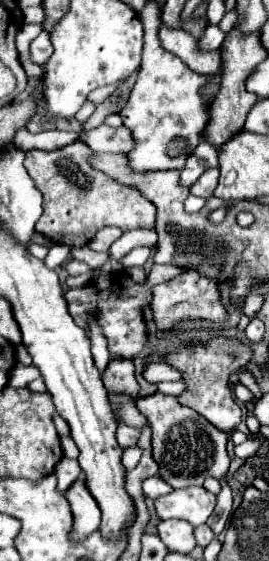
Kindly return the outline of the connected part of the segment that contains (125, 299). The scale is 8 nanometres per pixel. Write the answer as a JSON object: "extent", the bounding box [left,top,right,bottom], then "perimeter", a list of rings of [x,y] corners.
{"extent":[67,265,183,359],"perimeter":[[[155,265],[152,267],[143,285],[135,283],[125,271],[111,271],[111,273],[99,273],[81,287],[71,288],[67,291],[67,307],[73,321],[89,333],[89,315],[95,315],[95,323],[103,329],[103,335],[109,343],[109,353],[115,359],[133,359],[137,353],[143,351],[147,343],[147,329],[143,319],[143,307],[151,303],[153,297],[153,285],[165,283],[173,277],[183,273],[183,269],[177,269],[175,265]]]}

